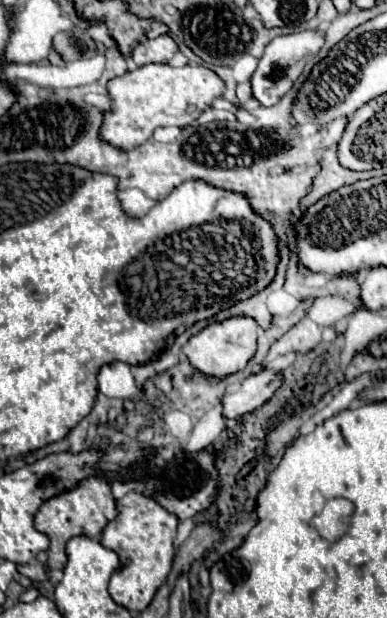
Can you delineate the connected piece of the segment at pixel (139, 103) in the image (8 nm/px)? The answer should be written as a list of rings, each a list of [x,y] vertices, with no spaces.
[[[148,63],[138,67],[136,71],[124,73],[122,77],[114,77],[108,83],[110,99],[114,101],[114,109],[106,113],[102,125],[102,139],[120,149],[134,149],[150,139],[156,127],[186,127],[194,123],[212,101],[222,97],[226,91],[226,83],[204,65],[184,65],[170,67],[168,63]]]

